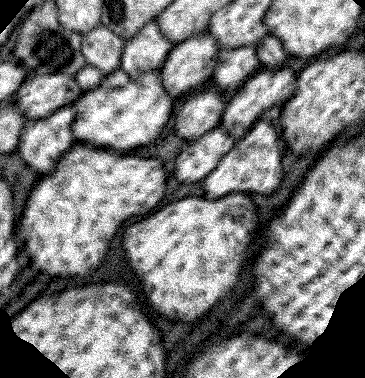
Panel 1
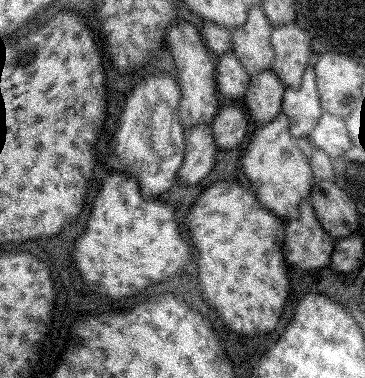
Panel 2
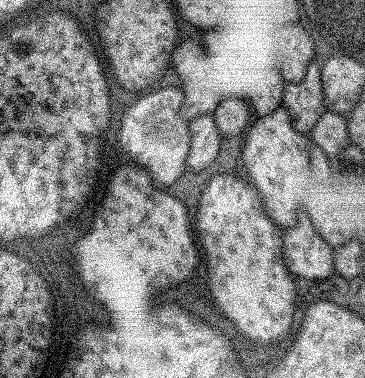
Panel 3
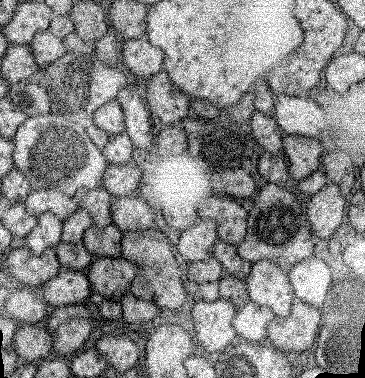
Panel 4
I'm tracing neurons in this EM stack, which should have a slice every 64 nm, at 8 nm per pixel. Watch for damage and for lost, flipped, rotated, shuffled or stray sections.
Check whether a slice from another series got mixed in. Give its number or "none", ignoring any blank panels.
4

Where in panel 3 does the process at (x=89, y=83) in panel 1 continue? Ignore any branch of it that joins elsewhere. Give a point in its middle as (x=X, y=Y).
(x=319, y=165)

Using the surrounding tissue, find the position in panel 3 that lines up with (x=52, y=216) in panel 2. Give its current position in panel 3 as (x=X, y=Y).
(x=47, y=210)

